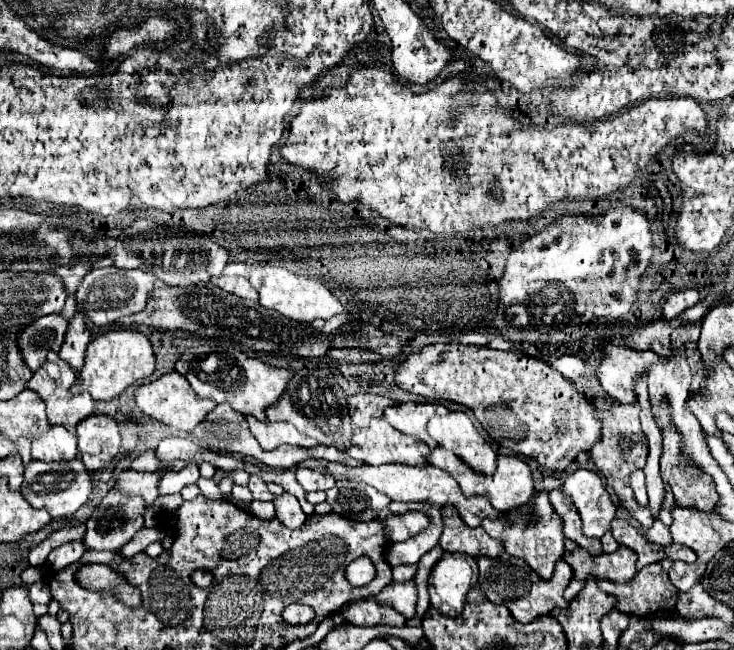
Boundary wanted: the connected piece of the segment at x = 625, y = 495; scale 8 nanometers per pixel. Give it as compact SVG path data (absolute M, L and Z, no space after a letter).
M624 404L612 406L612 408L610 408L610 414L604 418L602 442L598 442L598 444L592 446L590 458L594 460L598 472L600 472L600 474L604 472L606 484L620 496L620 502L630 510L632 518L636 518L642 528L650 528L652 522L654 522L654 518L652 518L652 514L650 514L648 508L640 506L640 504L632 498L632 488L630 488L630 484L628 484L630 474L632 474L636 468L644 468L644 456L648 456L648 446L646 446L646 440L644 440L642 430L640 430L638 412L640 412L638 406L624 406Z

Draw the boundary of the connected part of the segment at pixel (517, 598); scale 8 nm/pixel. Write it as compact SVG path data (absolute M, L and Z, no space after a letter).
M502 552L498 558L478 558L478 568L480 568L480 578L478 578L478 588L490 598L490 602L496 604L506 604L512 616L528 624L540 616L550 614L554 608L566 608L568 602L564 600L564 590L568 588L572 580L572 568L568 562L558 560L554 568L554 576L550 580L538 578L524 562L518 562L518 558L510 558L506 552Z

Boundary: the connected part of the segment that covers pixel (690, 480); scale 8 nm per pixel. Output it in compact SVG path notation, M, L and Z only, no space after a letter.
M664 430L664 452L660 458L660 476L670 486L676 504L682 508L696 508L710 512L718 502L714 482L706 474L698 474L694 466L686 466L678 458L678 434Z

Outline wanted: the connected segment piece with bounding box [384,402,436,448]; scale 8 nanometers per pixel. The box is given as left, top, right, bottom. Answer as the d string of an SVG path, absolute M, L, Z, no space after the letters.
M404 402L398 406L392 406L390 410L386 410L384 420L394 426L398 432L408 434L416 440L426 442L430 448L434 448L434 440L428 436L426 432L426 424L428 420L436 414L436 406L434 404L414 404L414 402Z

